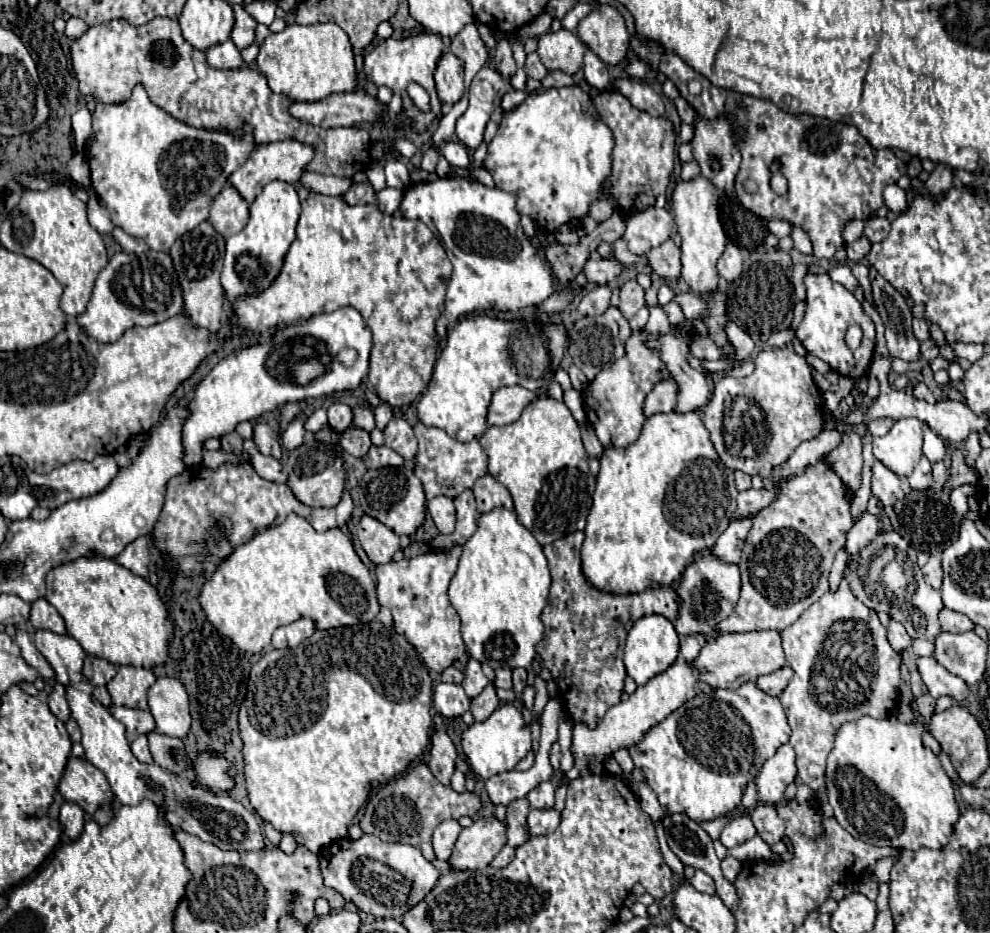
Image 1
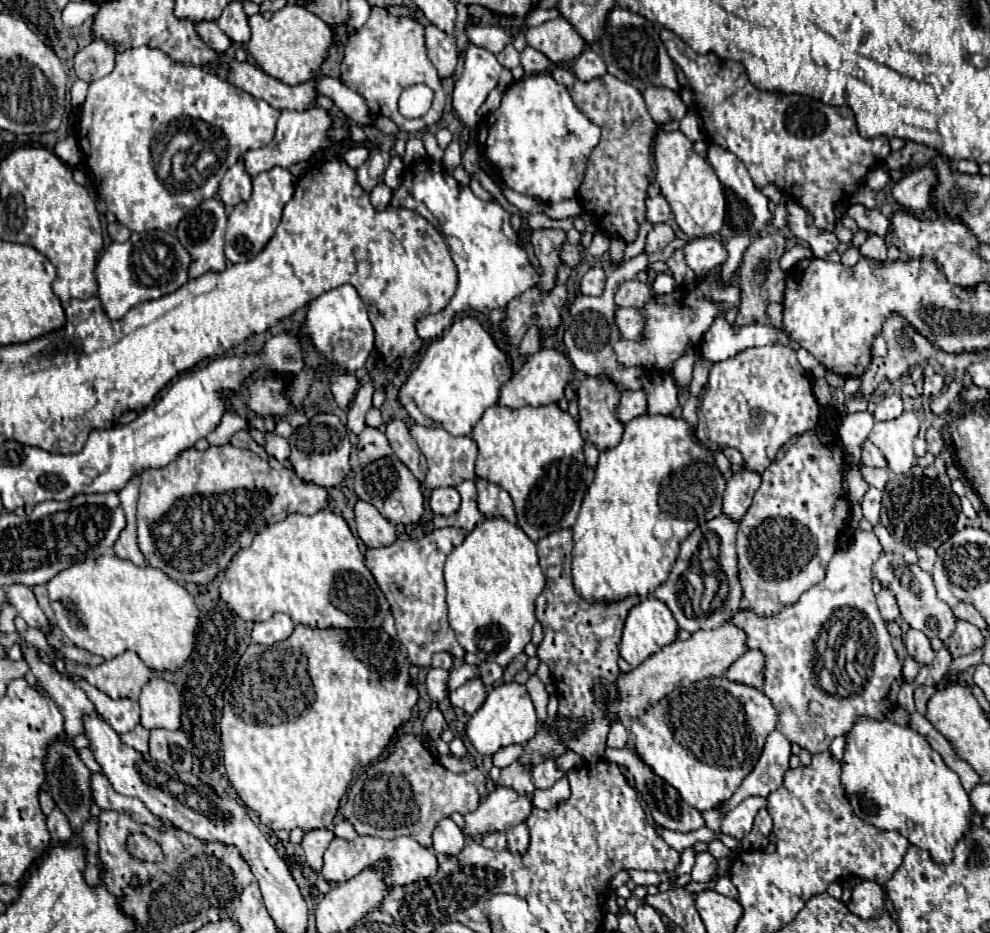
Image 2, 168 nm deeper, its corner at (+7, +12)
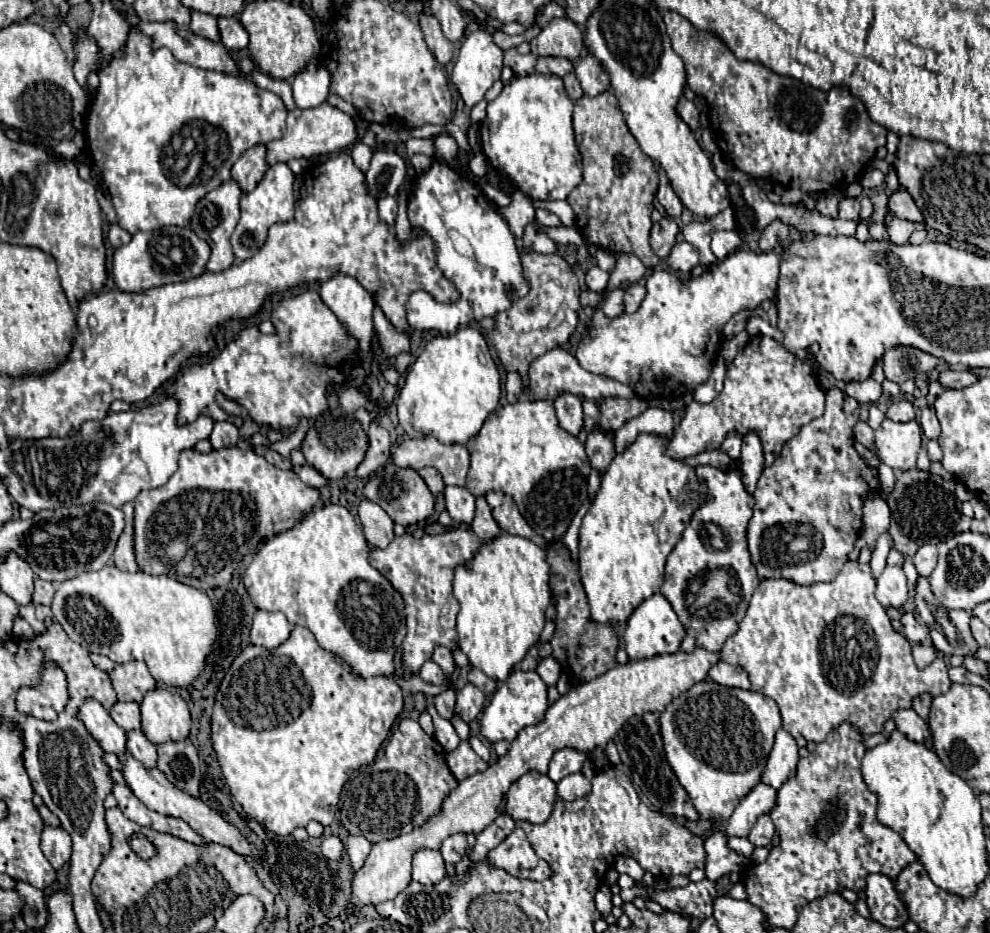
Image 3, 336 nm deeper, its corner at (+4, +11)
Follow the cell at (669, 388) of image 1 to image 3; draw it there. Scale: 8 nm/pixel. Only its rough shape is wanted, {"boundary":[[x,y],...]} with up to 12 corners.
{"boundary":[[641,396],[605,398],[601,426],[617,432],[649,408]]}

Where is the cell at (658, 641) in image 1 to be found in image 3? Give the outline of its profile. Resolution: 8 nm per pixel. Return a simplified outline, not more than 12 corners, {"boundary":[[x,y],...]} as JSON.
{"boundary":[[663,594],[627,620],[623,648],[643,660],[677,652],[685,628]]}

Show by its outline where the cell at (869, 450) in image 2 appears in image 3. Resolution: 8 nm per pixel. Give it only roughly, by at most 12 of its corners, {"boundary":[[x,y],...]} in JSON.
{"boundary":[[865,422],[853,428],[855,440],[873,450],[873,430]]}

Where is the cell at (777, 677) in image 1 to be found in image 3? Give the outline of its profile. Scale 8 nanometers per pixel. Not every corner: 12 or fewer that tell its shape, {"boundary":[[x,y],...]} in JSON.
{"boundary":[[717,662],[707,680],[749,690],[749,674],[735,664]]}

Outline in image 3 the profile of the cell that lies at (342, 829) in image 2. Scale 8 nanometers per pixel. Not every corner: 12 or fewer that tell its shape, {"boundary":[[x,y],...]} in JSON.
{"boundary":[[349,836],[345,850],[357,870],[371,850],[363,836]]}

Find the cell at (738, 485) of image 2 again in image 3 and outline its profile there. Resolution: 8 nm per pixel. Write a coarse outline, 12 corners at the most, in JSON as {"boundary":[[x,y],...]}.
{"boundary":[[757,434],[743,436],[739,466],[753,494],[765,460]]}

